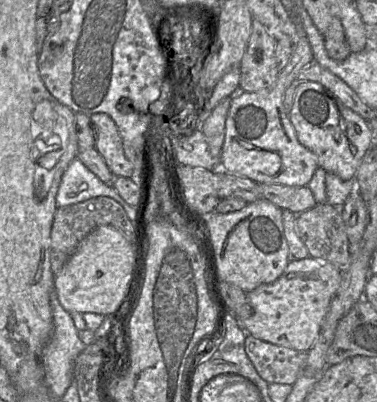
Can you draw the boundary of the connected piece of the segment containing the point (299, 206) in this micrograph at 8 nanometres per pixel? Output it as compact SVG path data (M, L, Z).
M260 184L262 198L294 214L300 214L317 205L312 191L307 186Z

